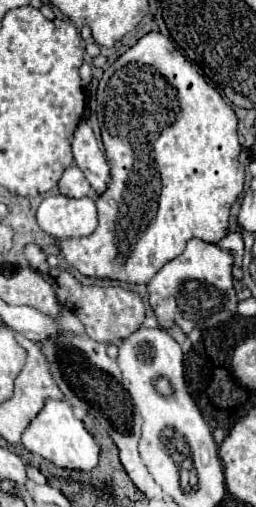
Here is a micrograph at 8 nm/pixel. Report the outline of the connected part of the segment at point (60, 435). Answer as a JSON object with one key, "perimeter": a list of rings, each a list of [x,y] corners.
{"perimeter":[[[47,399],[45,407],[39,411],[39,415],[25,429],[21,441],[23,441],[27,451],[37,453],[37,455],[49,459],[57,467],[91,471],[97,465],[97,461],[99,461],[99,447],[97,447],[97,443],[93,441],[89,431],[83,427],[83,423],[79,419],[75,419],[73,409],[71,409],[71,405],[67,401]]]}

